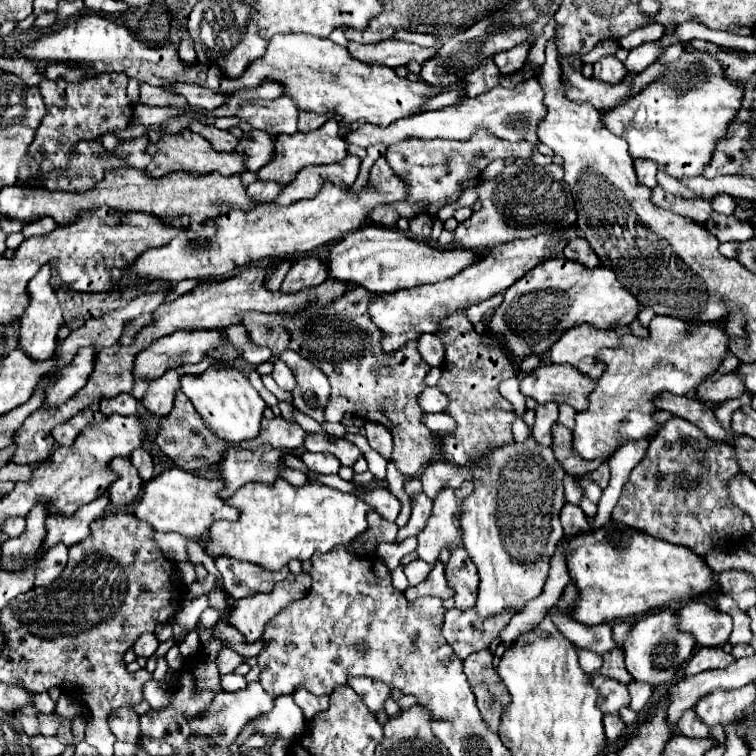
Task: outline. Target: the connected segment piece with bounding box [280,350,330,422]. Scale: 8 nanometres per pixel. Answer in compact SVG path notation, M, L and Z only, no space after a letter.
M284 350L280 354L280 360L284 360L290 366L298 382L298 386L292 392L294 406L300 412L312 416L314 420L324 422L324 408L330 396L330 384L326 374L316 364L302 358L294 350Z

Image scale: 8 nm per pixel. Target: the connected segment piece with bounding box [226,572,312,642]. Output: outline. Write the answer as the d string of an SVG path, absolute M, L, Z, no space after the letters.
M306 572L290 574L286 580L278 582L274 590L268 594L254 594L236 600L234 608L226 618L226 624L240 630L248 638L248 642L256 642L260 640L268 622L292 600L306 596L310 586L312 586L310 574Z

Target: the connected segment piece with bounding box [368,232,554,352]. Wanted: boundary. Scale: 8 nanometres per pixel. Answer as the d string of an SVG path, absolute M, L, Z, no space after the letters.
M554 232L534 236L528 240L500 244L500 246L492 248L492 252L486 254L484 258L480 258L476 264L468 266L466 270L462 270L462 272L458 272L452 278L446 278L442 282L420 284L420 286L392 292L392 294L372 296L370 304L368 304L368 314L370 314L370 320L376 324L376 328L384 336L382 350L394 352L394 350L402 348L404 342L418 340L422 334L434 332L438 328L438 320L446 318L450 312L468 308L472 304L488 300L494 294L510 288L510 284L514 284L516 280L520 280L520 276L524 276L524 272L534 268L538 264L538 260L550 258L546 254L546 244L548 244L548 238L552 234Z

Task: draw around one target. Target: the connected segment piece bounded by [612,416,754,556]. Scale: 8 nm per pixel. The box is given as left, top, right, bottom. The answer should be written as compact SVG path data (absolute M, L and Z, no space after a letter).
M674 416L658 430L646 458L632 470L612 520L660 540L692 548L698 556L712 548L736 546L754 528L750 516L728 498L726 482L738 472L734 448L708 440L700 428Z

